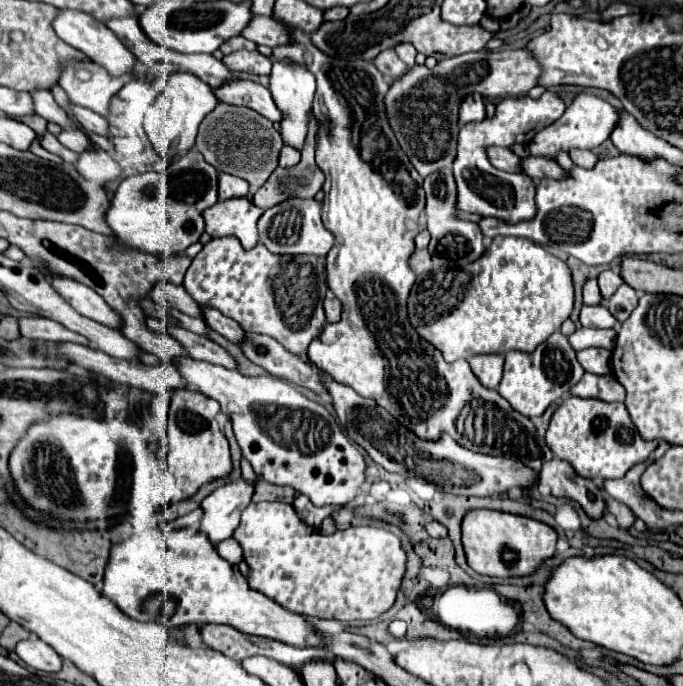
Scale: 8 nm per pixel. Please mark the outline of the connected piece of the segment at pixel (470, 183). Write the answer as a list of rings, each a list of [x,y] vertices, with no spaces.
[[[545,92],[539,100],[529,96],[503,98],[497,104],[497,112],[491,120],[465,124],[459,132],[457,156],[453,162],[453,176],[457,184],[457,210],[473,212],[479,216],[493,216],[507,224],[517,224],[531,220],[537,214],[535,206],[535,182],[526,174],[503,172],[491,166],[485,148],[487,146],[511,146],[527,144],[537,132],[553,124],[565,112],[565,102],[553,94]]]

